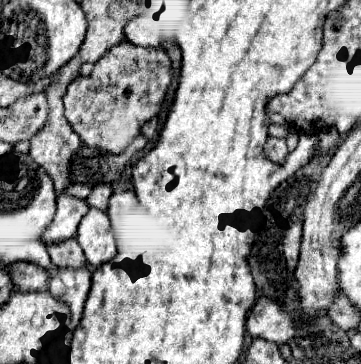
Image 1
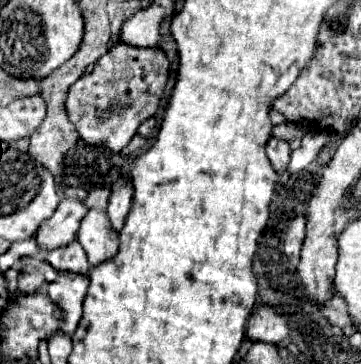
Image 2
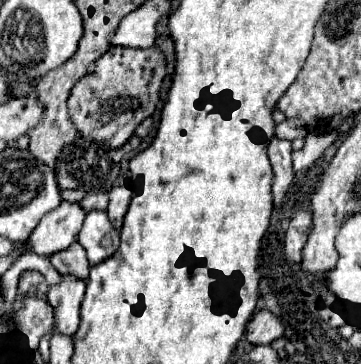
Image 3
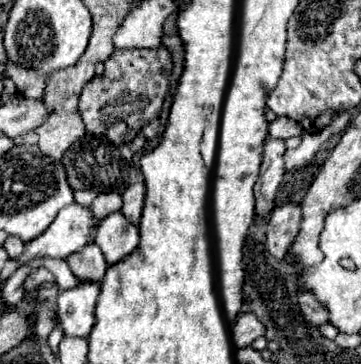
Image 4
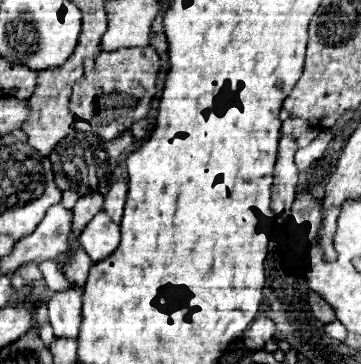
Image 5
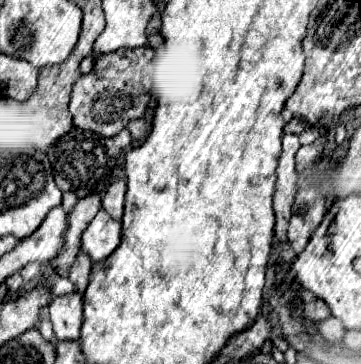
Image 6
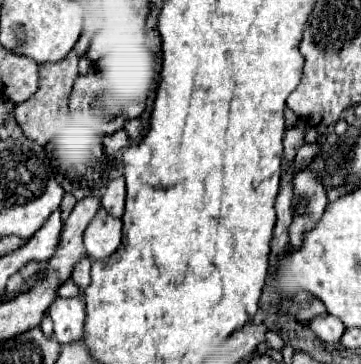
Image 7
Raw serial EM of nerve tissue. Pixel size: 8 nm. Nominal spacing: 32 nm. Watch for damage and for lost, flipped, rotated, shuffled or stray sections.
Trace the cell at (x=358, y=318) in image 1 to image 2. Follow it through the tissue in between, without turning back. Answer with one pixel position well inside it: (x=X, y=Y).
(x=338, y=312)

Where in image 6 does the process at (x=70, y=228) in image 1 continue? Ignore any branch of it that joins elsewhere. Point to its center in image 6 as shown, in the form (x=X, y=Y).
(x=49, y=241)

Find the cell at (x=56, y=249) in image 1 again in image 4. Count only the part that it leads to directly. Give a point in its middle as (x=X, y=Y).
(x=89, y=264)

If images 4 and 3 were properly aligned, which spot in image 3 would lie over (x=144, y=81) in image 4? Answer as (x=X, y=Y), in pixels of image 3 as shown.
(x=136, y=81)

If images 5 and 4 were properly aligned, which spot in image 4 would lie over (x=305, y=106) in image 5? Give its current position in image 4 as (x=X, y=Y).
(x=293, y=106)

